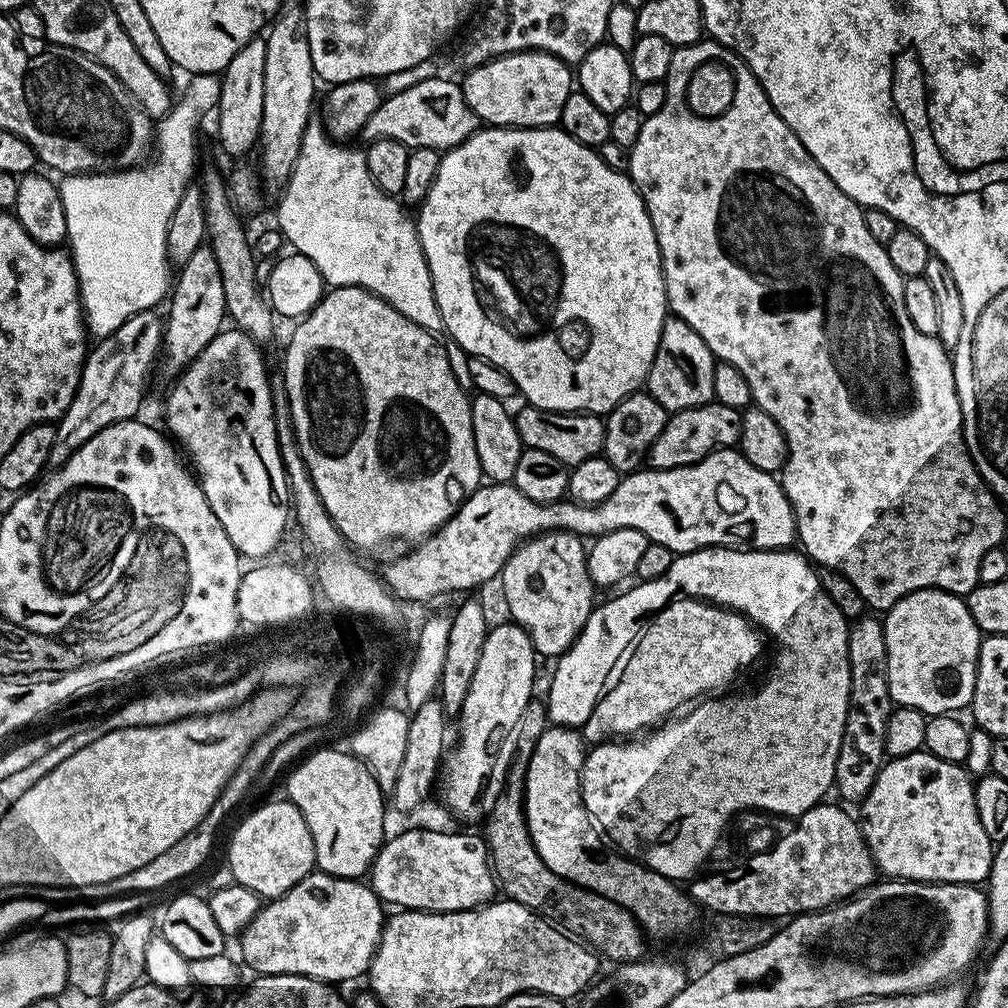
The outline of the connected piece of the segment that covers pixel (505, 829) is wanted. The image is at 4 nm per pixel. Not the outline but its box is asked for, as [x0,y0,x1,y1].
[482,698,646,966]

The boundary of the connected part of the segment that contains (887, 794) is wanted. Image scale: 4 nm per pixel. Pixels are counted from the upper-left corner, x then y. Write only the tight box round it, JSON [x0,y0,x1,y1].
[858,750,994,886]

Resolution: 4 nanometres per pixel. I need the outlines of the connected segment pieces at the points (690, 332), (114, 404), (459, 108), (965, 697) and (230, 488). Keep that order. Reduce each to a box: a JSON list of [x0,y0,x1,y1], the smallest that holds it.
[[646,315,717,413],[49,311,165,469],[362,75,478,150],[882,588,982,716],[164,331,290,558]]

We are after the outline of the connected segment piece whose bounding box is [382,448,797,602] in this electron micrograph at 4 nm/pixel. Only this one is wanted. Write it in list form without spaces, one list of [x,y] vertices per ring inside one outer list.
[[[721,448],[696,464],[660,470],[648,468],[629,472],[618,482],[618,490],[598,504],[576,504],[570,498],[554,504],[536,503],[511,482],[488,482],[481,485],[460,505],[459,510],[432,535],[409,547],[405,556],[392,560],[382,571],[382,579],[392,595],[401,601],[432,600],[443,592],[468,592],[497,579],[513,551],[541,532],[572,532],[581,538],[605,536],[614,530],[642,530],[653,544],[666,546],[673,554],[696,552],[700,548],[743,546],[748,550],[788,550],[797,539],[796,519],[784,488],[773,473],[750,466],[738,450]]]

